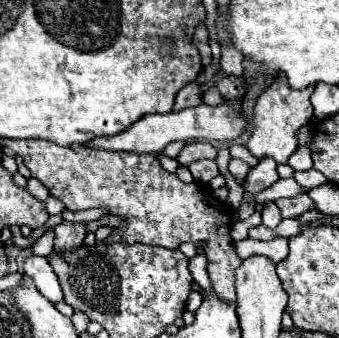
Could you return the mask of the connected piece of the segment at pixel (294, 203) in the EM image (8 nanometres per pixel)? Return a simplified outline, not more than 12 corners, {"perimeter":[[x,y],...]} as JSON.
{"perimeter":[[309,194],[281,198],[283,218],[297,218],[315,208]]}

